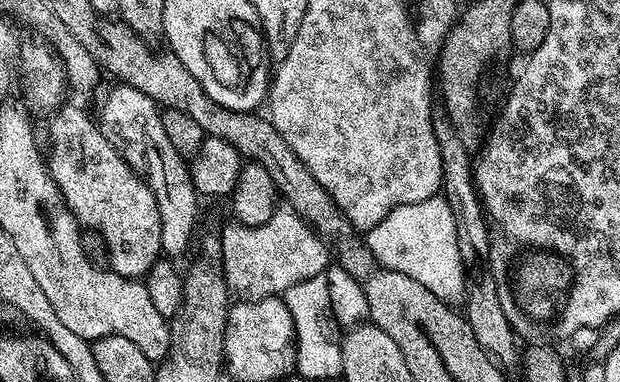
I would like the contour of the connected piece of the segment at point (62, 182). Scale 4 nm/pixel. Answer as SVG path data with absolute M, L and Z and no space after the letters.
M65 103L52 116L54 117L53 122L49 125L47 164L49 173L59 187L67 207L72 211L78 226L86 230L87 228L94 229L101 236L101 241L105 244L106 251L109 252L108 268L112 272L130 279L144 278L163 253L161 220L159 219L159 207L155 203L155 195L142 181L141 176L117 154L117 149L101 134L100 128L94 122L93 125L89 122L89 117L83 110Z

